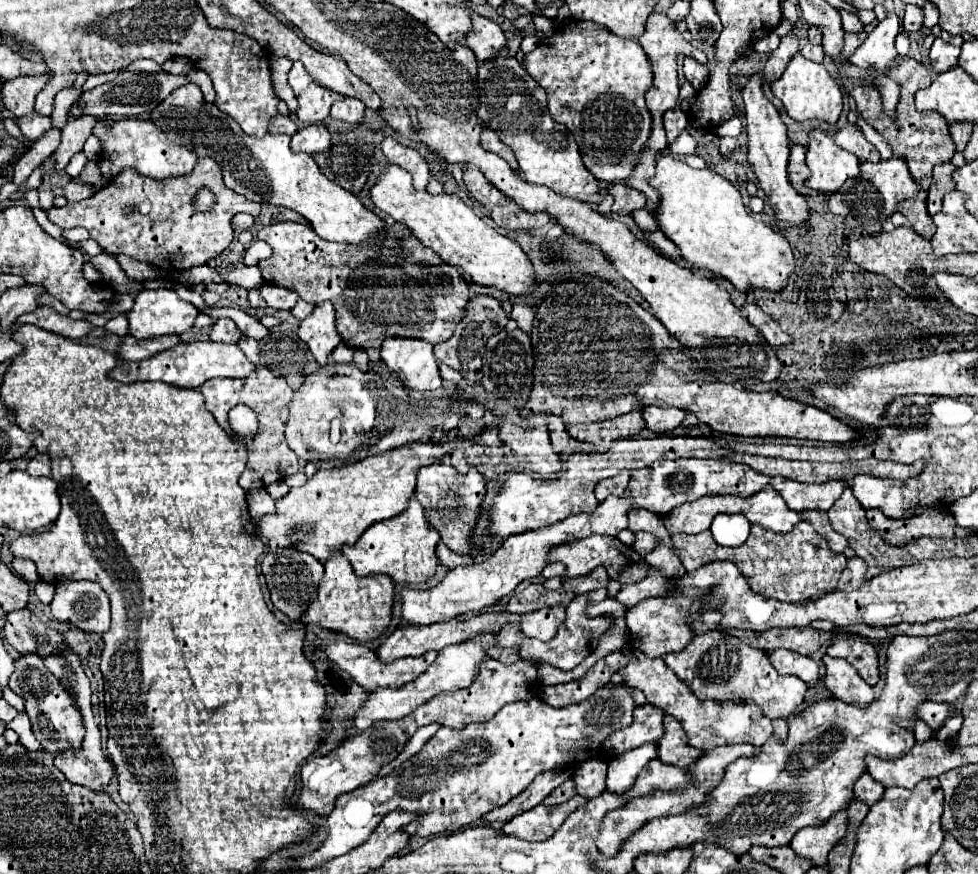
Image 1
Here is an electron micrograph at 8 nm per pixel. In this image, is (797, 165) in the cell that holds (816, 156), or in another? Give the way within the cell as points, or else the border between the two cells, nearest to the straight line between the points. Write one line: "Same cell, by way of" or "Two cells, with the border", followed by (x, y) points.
Two cells, with the border (806, 146), (806, 162), (811, 170), (811, 176), (806, 182), (807, 187), (816, 189), (818, 192), (832, 194)

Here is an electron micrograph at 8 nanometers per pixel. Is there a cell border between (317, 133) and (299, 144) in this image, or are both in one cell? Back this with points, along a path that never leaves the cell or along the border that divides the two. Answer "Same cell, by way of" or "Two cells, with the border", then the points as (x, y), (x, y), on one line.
Same cell, by way of (309, 143)

